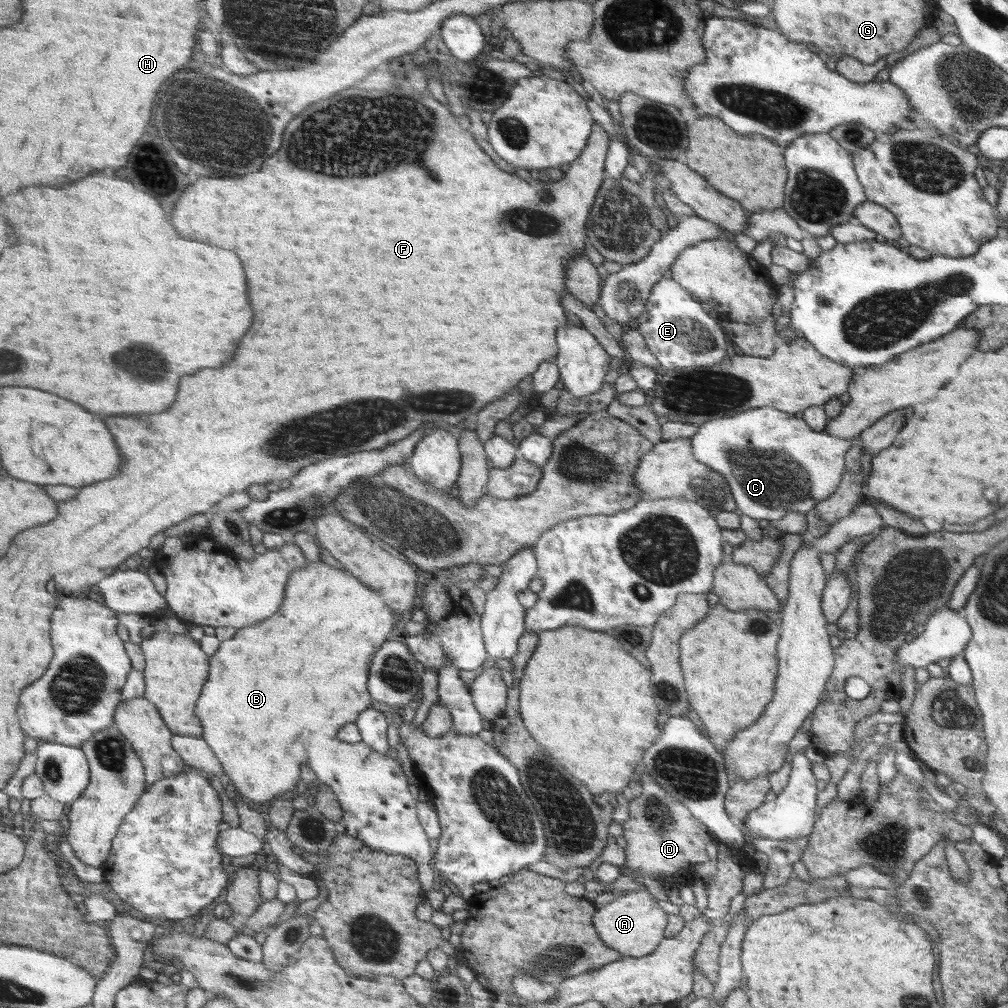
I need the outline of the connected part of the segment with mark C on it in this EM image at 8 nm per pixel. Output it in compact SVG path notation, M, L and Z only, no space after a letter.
M770 406L712 419L700 425L696 435L690 440L695 458L727 478L736 506L742 514L763 524L781 519L788 512L805 515L819 502L826 500L843 478L848 450L862 443L860 438L833 438L827 432L813 430L804 419Z

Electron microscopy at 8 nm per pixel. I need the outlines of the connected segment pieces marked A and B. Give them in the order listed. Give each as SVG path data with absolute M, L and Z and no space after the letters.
M646 888L636 892L618 894L616 900L597 909L594 915L595 930L599 934L600 941L616 953L631 958L641 958L654 953L658 949L660 942L667 935L666 928L668 921L666 912L657 906Z
M311 562L306 568L300 568L296 572L292 572L288 578L286 593L284 594L283 604L279 610L270 618L258 622L254 626L238 629L236 636L232 640L222 643L220 650L212 658L212 682L208 682L203 690L204 698L200 698L200 706L196 710L198 718L204 722L204 738L210 743L210 746L218 753L220 760L223 762L225 772L232 780L235 790L246 798L256 802L256 804L264 804L268 800L272 800L274 796L294 788L296 778L300 778L300 764L302 760L296 756L290 756L290 748L294 746L294 742L298 740L298 736L302 734L302 730L310 730L310 732L326 732L328 736L337 736L336 732L344 726L344 724L354 723L359 714L370 706L370 695L368 694L366 680L368 680L368 668L372 658L375 658L376 652L379 652L380 646L388 640L390 632L392 632L392 608L388 606L383 595L376 590L372 590L370 586L364 586L356 576L352 576L346 570L336 570L332 566L320 562Z

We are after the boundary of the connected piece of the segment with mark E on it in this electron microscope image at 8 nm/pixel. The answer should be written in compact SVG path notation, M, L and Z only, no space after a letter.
M663 277L652 284L644 310L648 311L649 318L635 329L644 335L646 347L660 363L660 368L656 370L659 375L675 369L716 365L726 358L728 338L724 330L702 308L702 301L676 280Z

